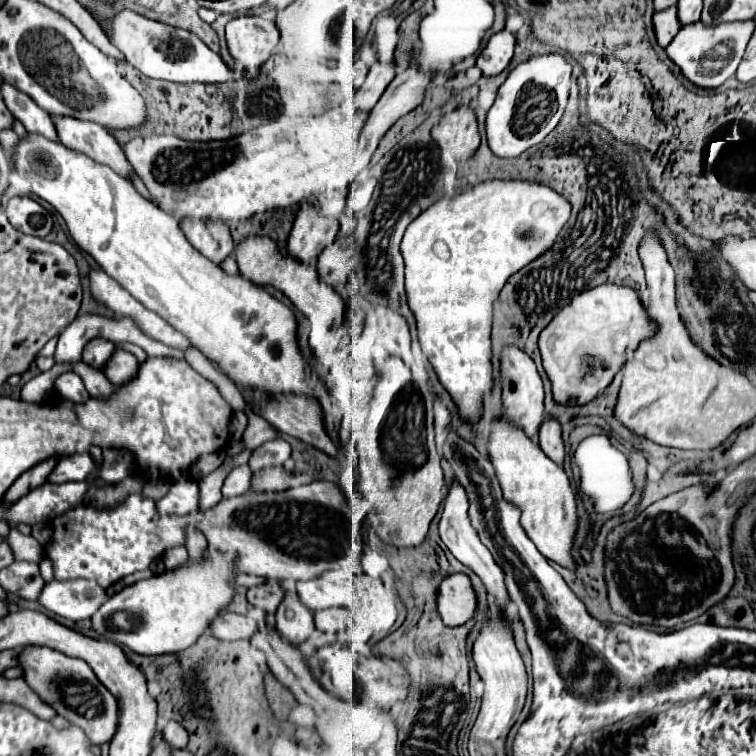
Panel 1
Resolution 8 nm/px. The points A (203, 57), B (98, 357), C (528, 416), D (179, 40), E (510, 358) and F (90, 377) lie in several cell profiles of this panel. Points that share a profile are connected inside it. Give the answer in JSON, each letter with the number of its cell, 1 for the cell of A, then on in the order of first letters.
{"A":1,"B":2,"C":3,"D":1,"E":3,"F":4}

